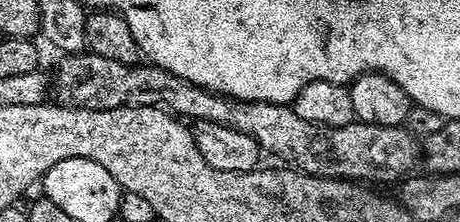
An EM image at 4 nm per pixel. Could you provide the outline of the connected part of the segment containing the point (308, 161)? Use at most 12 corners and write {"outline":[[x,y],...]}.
{"outline":[[68,53],[57,104],[162,107],[252,135],[305,175],[372,181],[422,159],[404,125],[327,127],[161,67]]}

